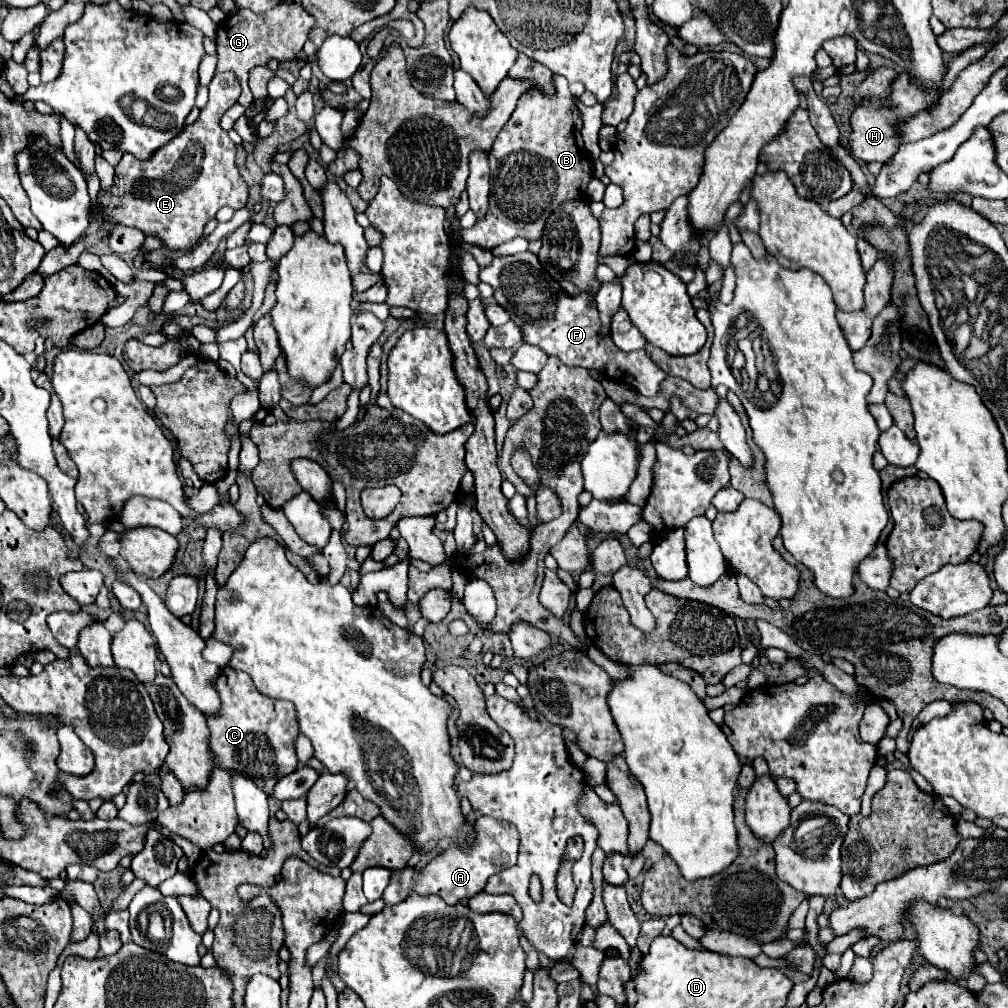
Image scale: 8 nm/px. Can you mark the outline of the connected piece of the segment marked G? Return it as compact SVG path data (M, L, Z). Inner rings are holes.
M298 2L288 6L276 6L272 14L254 14L252 10L240 10L234 16L228 16L216 32L216 48L218 48L218 68L216 72L234 72L242 86L242 94L238 104L244 108L252 106L252 94L248 88L248 72L254 66L264 66L270 58L276 58L280 64L294 58L296 52L304 46L308 38L308 30L312 28L314 20Z

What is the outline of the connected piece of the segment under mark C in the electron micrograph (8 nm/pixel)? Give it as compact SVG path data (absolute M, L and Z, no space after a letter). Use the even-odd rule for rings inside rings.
M230 666L222 668L214 684L220 696L220 714L206 716L206 724L210 728L208 744L216 768L246 776L260 790L272 794L276 782L292 774L298 766L294 740L300 730L292 704L260 694L246 672L238 672Z

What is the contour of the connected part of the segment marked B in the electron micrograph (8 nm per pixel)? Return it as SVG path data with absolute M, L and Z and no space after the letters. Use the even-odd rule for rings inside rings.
M552 78L556 94L544 98L540 90L528 90L520 96L512 118L504 124L490 150L492 190L490 206L482 220L472 228L460 229L464 242L492 250L498 244L518 236L538 240L548 216L564 202L586 200L586 188L592 180L588 150L580 134L582 120L572 104L572 94L566 78Z

